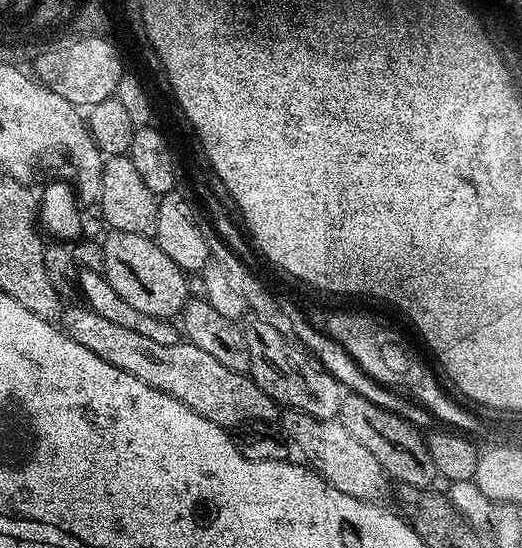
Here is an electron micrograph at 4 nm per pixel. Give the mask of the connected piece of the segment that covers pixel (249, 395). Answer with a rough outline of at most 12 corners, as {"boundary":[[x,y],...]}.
{"boundary":[[86,305],[61,330],[224,429],[277,404],[186,341],[156,345]]}

